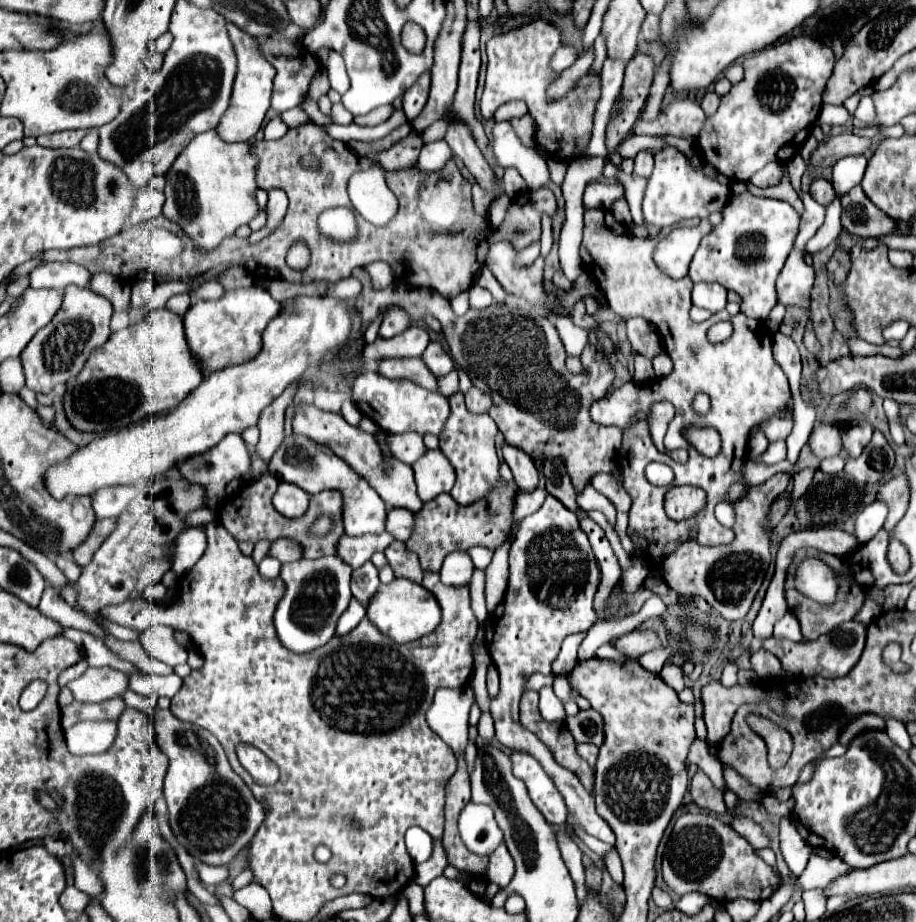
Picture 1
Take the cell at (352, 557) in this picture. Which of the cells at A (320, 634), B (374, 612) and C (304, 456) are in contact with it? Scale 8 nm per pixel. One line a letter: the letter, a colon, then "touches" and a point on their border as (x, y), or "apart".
A: touches (345, 560)
B: apart
C: touches (364, 534)

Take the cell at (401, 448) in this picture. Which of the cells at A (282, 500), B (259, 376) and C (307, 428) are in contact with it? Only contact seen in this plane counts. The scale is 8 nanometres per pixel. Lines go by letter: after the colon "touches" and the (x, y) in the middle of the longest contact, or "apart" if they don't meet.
A: apart
B: apart
C: touches (399, 459)

